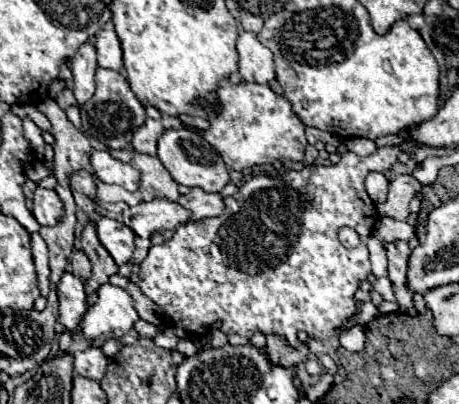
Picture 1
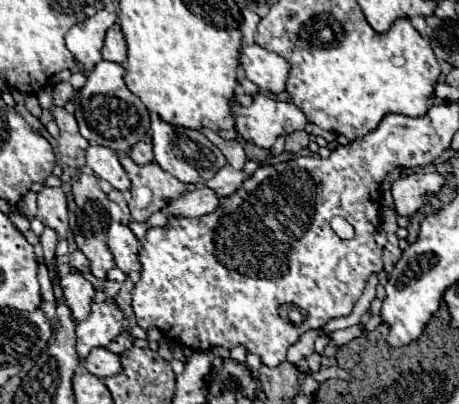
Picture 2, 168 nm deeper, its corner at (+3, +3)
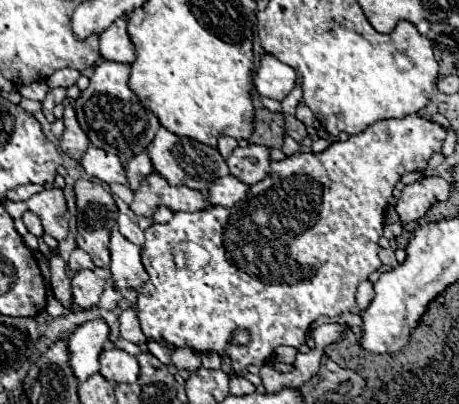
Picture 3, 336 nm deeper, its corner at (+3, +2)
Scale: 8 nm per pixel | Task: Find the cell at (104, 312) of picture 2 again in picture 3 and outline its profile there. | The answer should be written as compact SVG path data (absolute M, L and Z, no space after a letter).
M88 320L86 324L78 326L68 340L68 352L70 352L70 366L74 370L74 376L82 382L88 376L96 374L100 364L98 356L108 344L110 326L102 320Z

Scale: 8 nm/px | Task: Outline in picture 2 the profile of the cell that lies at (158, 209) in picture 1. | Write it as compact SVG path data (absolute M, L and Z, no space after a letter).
M198 187L192 193L186 193L184 197L166 203L166 207L162 209L164 215L172 217L172 215L182 215L182 217L202 217L208 215L212 211L218 209L220 197L216 195L214 189L210 187Z

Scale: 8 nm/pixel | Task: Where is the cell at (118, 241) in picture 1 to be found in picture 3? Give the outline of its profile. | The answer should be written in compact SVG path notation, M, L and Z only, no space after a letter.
M118 228L112 230L110 236L110 272L112 280L120 288L140 288L146 280L148 274L140 262L140 246L128 242Z

